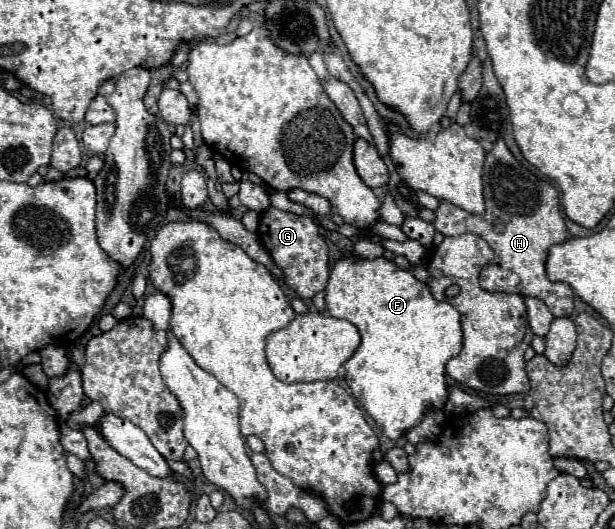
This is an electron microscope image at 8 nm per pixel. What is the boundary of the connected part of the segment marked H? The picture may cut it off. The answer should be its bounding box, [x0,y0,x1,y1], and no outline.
[435,137,573,317]

